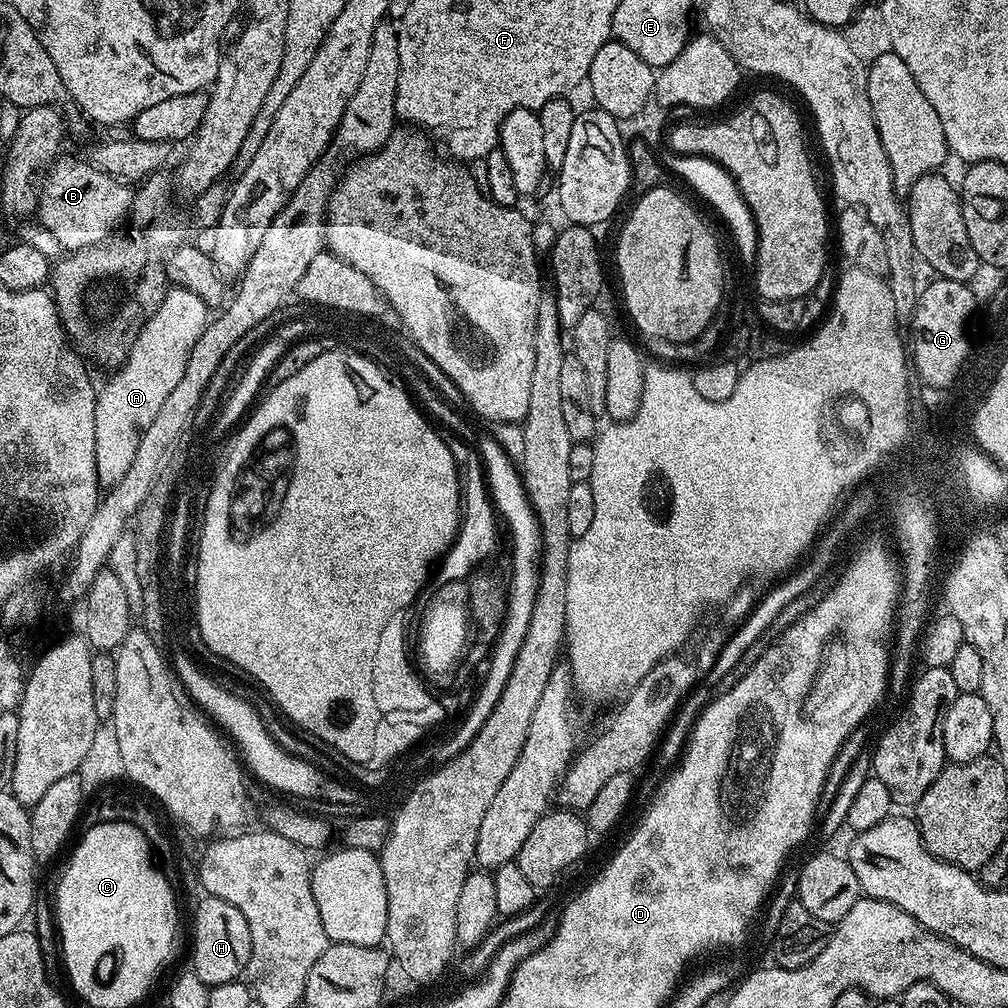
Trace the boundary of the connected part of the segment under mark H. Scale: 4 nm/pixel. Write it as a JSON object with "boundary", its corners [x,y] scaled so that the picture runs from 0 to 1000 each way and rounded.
{"boundary":[[[208,888],[201,892],[194,897],[194,914],[190,917],[189,963],[207,978],[239,971],[246,959],[246,951],[250,949],[248,919],[244,919],[244,911],[240,911],[228,895],[220,895],[220,891]]]}

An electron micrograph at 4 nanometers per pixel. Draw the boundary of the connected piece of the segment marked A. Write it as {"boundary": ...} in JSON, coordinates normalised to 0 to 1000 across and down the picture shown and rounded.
{"boundary":[[[173,284],[166,287],[162,300],[136,328],[134,338],[122,361],[108,372],[110,375],[105,382],[100,382],[94,401],[94,460],[100,481],[115,480],[129,466],[137,438],[140,438],[140,431],[145,423],[149,423],[150,416],[160,413],[164,408],[166,392],[181,375],[188,349],[199,334],[207,316],[208,307],[198,293],[192,292],[188,286]]]}

